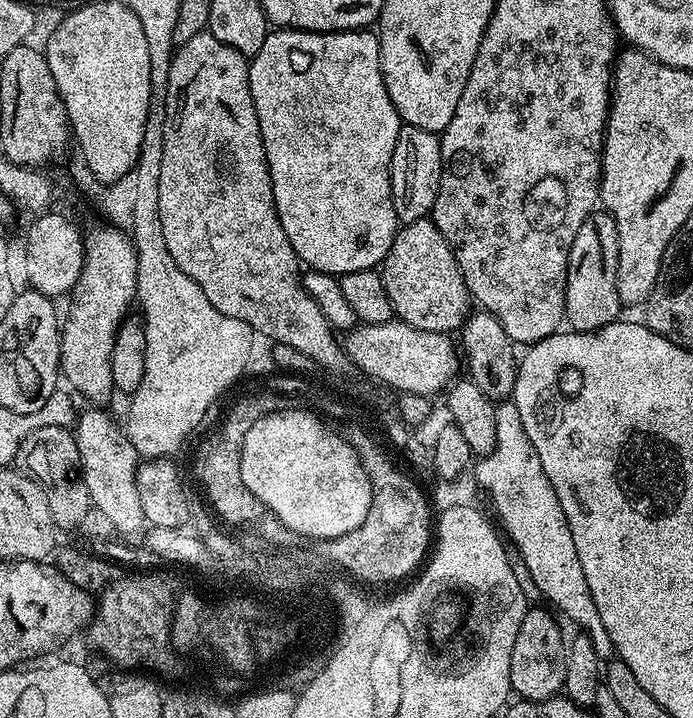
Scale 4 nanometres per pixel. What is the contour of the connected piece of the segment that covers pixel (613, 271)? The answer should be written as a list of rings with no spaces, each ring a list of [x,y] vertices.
[[[597,210],[582,222],[578,234],[574,234],[574,246],[570,246],[568,255],[568,277],[566,278],[566,302],[564,319],[573,332],[593,332],[607,324],[621,319],[622,305],[618,298],[616,275],[618,274],[618,226],[608,212]]]

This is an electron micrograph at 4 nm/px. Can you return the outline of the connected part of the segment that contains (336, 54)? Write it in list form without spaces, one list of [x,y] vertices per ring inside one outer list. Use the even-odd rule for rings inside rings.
[[[372,30],[350,32],[269,31],[266,42],[262,42],[262,50],[258,50],[258,54],[254,54],[250,58],[248,81],[250,82],[254,110],[258,114],[258,126],[262,130],[262,142],[266,150],[266,162],[274,190],[276,213],[282,222],[282,230],[286,230],[286,238],[290,238],[290,246],[294,246],[294,254],[300,260],[301,265],[307,266],[311,271],[325,272],[337,278],[358,270],[375,269],[377,266],[383,265],[398,231],[398,221],[394,214],[394,202],[392,201],[392,159],[402,121],[394,102],[390,102],[390,94],[386,94],[386,82],[380,61],[379,35]]]

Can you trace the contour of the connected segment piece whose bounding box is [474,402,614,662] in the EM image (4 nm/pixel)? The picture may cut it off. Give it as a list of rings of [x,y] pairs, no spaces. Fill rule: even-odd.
[[[497,403],[494,424],[494,450],[479,457],[474,464],[476,484],[492,499],[498,524],[500,519],[499,527],[506,536],[508,531],[507,539],[510,544],[512,539],[515,555],[526,562],[530,578],[534,578],[534,586],[541,590],[543,599],[565,621],[573,620],[580,627],[577,629],[590,638],[594,650],[598,650],[600,661],[607,662],[614,656],[610,634],[606,634],[606,626],[602,618],[598,618],[594,594],[590,594],[590,586],[586,586],[586,574],[582,574],[582,562],[578,562],[578,550],[574,550],[568,519],[562,514],[562,502],[558,502],[558,494],[554,494],[554,486],[550,486],[550,478],[546,478],[546,470],[542,470],[538,450],[534,450],[530,438],[526,438],[526,430],[522,430],[522,414],[518,414],[516,403]]]

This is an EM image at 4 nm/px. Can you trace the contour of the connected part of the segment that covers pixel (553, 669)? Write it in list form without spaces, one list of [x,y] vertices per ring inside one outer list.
[[[532,606],[525,611],[522,626],[518,626],[518,638],[514,638],[514,654],[510,658],[512,691],[520,700],[551,700],[563,689],[566,636],[560,633],[559,623],[561,624],[561,621],[547,607]]]

